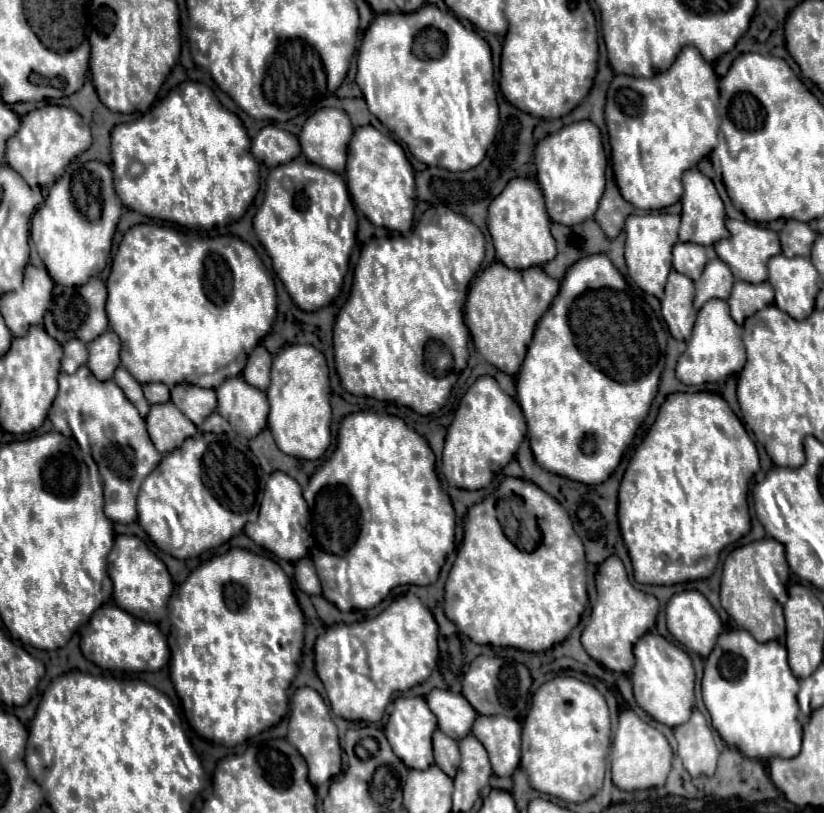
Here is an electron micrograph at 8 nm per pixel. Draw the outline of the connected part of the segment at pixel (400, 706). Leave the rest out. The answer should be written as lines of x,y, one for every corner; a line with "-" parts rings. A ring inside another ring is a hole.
399,696
393,702
393,712
385,724
385,736
395,752
395,756
407,766
415,770
425,770
433,764
433,750
431,750
431,736
437,728
437,718
429,710
425,698
421,696

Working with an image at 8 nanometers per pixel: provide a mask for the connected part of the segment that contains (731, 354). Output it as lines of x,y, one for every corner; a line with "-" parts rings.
709,300
697,314
693,334
687,340
687,350
679,356
675,376
687,386
699,386
707,382
725,382
729,376
741,372
745,366
745,346
741,340
741,328
729,314
725,300

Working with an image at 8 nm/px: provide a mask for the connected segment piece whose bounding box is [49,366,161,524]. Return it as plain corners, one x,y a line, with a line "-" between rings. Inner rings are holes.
81,366
73,376
60,373
58,392
53,408
49,410
49,420
53,422
55,430
75,438
80,449
91,454
91,458
97,462
99,474
103,478
105,516
119,524
133,522
137,518
135,498
139,486
155,470
161,454
149,440
145,420
139,416
137,408
133,408
133,404
125,400
121,388
117,388
113,380
99,382
87,366

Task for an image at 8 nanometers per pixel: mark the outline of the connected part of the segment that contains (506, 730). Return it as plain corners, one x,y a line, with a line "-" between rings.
477,716
473,736
485,744
493,772
511,776
521,760
521,723
507,716

